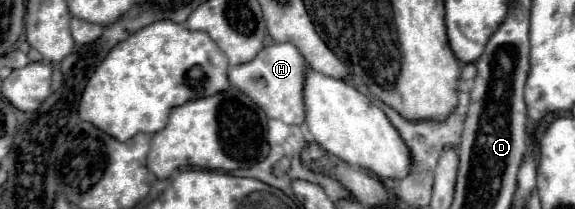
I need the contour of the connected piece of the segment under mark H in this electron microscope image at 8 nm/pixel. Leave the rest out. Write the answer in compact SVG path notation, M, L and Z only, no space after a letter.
M270 44L264 46L258 56L250 62L230 66L228 78L230 84L246 96L250 96L268 118L278 118L286 124L302 124L304 122L304 104L302 104L302 80L304 80L306 62L298 56L298 48L292 44Z

